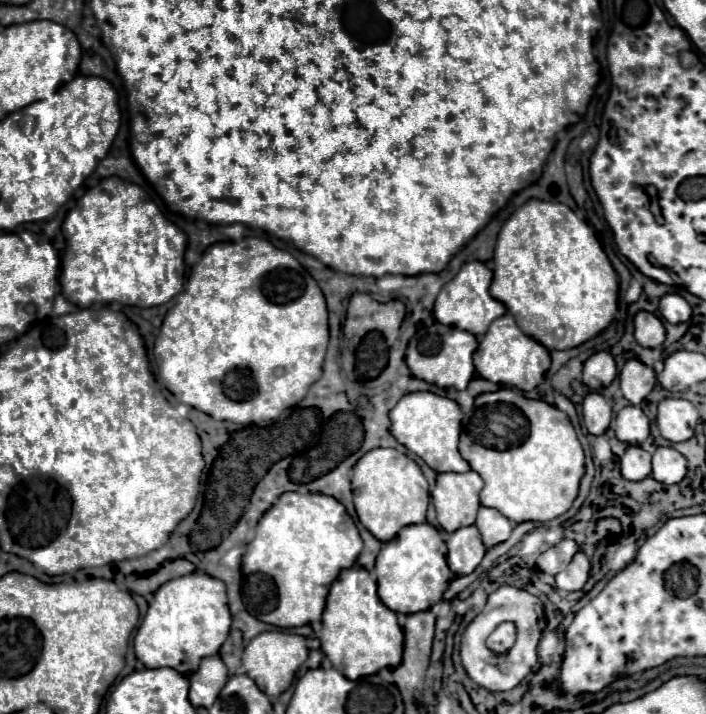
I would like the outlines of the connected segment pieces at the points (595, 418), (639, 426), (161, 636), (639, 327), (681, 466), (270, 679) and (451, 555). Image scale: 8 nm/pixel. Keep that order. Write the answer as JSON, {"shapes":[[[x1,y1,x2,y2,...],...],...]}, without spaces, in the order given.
{"shapes":[[[591,392,585,396,583,400,583,422,585,428,589,430,589,434,603,434,613,418,613,410,611,410,611,402,599,394,599,392]],[[625,406,615,418,615,436,627,444,641,444,649,436,649,418,639,406]],[[191,572,165,582,153,594,149,610,135,634,133,646,137,658,147,668,169,666,181,674,189,674,197,670,203,658,219,652,229,628,231,614,227,606,225,582,203,572]],[[637,312,635,314,635,340,643,348,657,348,665,340,665,328,663,322,651,314,651,312]],[[657,448,651,476,661,484,677,484,687,474,687,460,675,448]],[[263,632,255,636,243,650,243,666,247,676,251,676,267,696,279,696,281,692,285,692,291,686,297,668,305,660,307,660,305,638,287,632]],[[465,526,449,534,447,550,447,564,457,576,471,574,485,556,485,546,477,526]]]}

